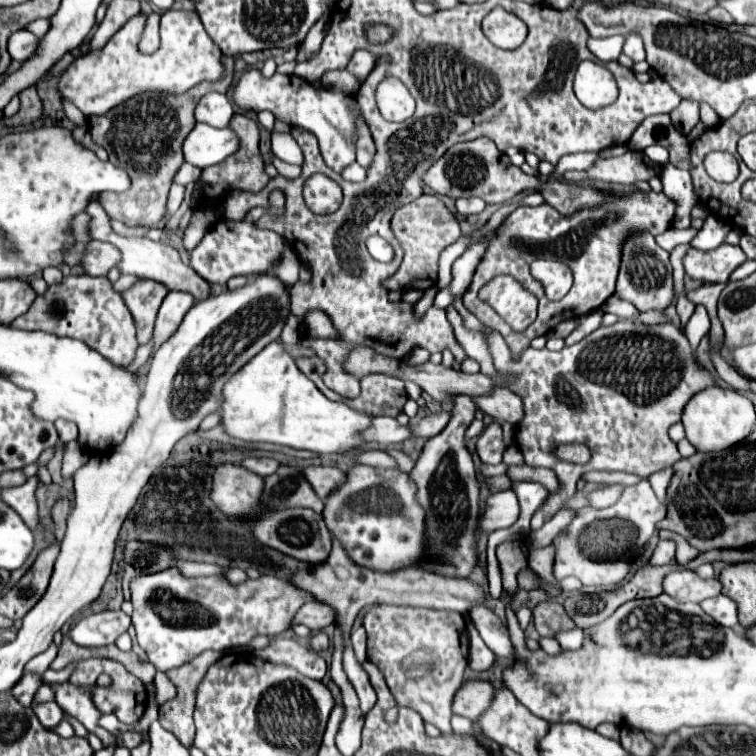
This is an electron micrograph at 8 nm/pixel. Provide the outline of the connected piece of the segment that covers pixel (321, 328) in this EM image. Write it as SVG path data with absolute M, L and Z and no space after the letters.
M314 309L314 311L310 311L306 317L304 317L304 323L306 323L306 333L310 335L310 337L318 337L318 339L322 339L322 337L328 337L328 339L336 339L338 335L336 335L336 327L332 325L332 321L330 321L330 317L326 317L322 311L318 311L318 309Z

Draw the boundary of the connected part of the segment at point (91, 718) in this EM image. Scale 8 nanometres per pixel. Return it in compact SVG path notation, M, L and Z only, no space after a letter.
M60 683L60 707L66 709L70 715L74 715L88 731L96 733L102 741L104 747L116 745L116 737L112 733L108 733L106 729L98 727L98 717L100 711L94 709L92 705L92 697L88 693L88 689L84 687L74 687L72 683Z

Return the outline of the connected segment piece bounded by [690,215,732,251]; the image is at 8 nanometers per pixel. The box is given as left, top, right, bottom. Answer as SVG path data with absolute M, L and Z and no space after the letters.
M710 215L710 217L706 217L706 221L704 221L702 229L696 233L696 237L690 241L690 247L698 249L698 251L716 249L720 243L724 243L724 237L730 229L732 227L728 223L724 223L718 217Z

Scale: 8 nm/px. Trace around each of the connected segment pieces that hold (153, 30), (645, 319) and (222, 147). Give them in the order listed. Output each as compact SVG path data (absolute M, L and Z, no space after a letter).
M150 13L148 23L140 41L140 51L142 53L154 53L160 47L160 37L158 37L158 25L160 25L160 15Z
M648 311L648 313L640 313L640 317L636 317L636 321L652 325L652 323L668 323L664 313L656 313L656 311Z
M198 123L186 137L182 151L184 159L198 169L206 169L224 161L238 149L238 137L228 127L216 129L204 123Z

